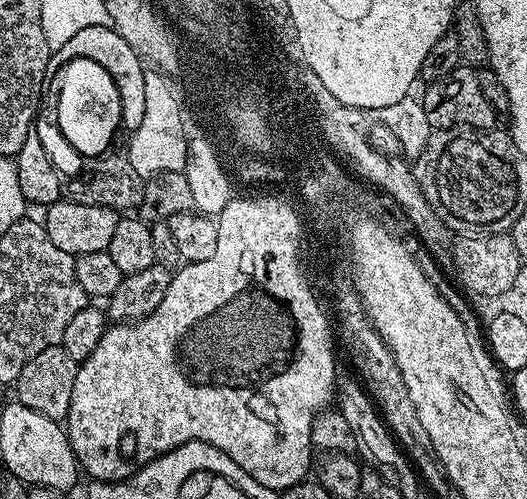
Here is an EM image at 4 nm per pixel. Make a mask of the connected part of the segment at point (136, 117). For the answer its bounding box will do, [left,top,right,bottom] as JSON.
[50,24,145,131]

